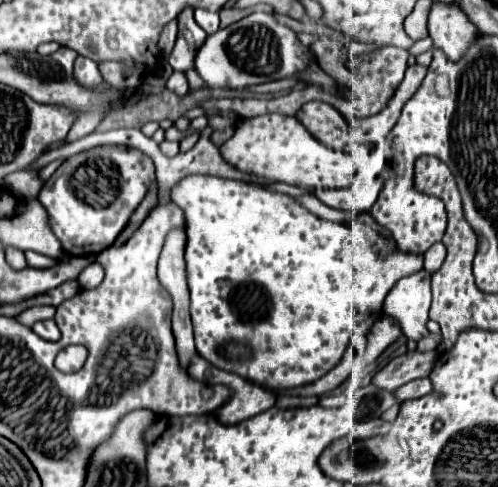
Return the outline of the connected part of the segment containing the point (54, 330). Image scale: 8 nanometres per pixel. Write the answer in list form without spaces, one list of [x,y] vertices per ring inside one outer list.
[[[54,319],[36,321],[34,327],[32,327],[32,331],[36,335],[40,335],[42,339],[46,339],[46,341],[58,341],[60,339],[60,329],[58,329],[58,325],[56,325]]]

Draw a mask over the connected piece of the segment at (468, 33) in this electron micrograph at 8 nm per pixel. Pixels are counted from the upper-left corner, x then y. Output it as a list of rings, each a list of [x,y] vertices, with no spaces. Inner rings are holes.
[[[432,1],[428,15],[428,35],[436,49],[442,49],[448,59],[458,59],[466,47],[476,39],[478,29],[466,19],[466,15],[452,3]]]

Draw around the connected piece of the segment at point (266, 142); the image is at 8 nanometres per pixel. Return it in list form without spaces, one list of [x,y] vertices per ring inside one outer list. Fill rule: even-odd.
[[[270,113],[238,123],[236,133],[220,147],[224,159],[240,171],[284,181],[310,191],[310,187],[350,187],[352,157],[342,151],[318,151],[320,143],[296,119],[280,113]],[[330,155],[330,157],[322,157]]]

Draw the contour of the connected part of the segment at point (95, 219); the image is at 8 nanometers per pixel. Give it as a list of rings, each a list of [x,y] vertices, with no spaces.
[[[102,145],[66,159],[44,183],[38,201],[44,203],[62,249],[72,257],[90,257],[116,241],[152,181],[154,163],[148,155],[124,145]]]

